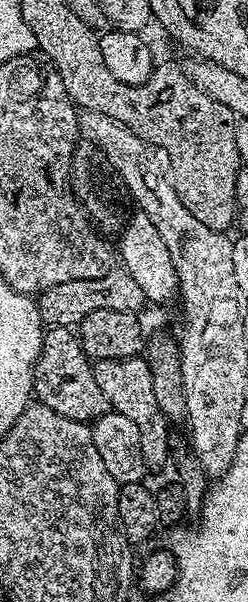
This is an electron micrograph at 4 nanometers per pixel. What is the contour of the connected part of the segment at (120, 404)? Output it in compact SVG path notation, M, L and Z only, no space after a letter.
M142 355L129 358L109 358L94 361L95 377L103 393L111 399L114 411L133 418L143 435L143 458L148 465L163 464L167 460L167 416L157 404L157 390L153 390L153 370Z

